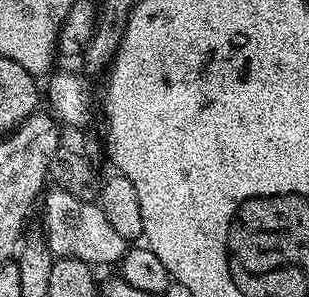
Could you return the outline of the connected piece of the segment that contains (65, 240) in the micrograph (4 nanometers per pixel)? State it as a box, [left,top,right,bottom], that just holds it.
[43,187,127,267]

